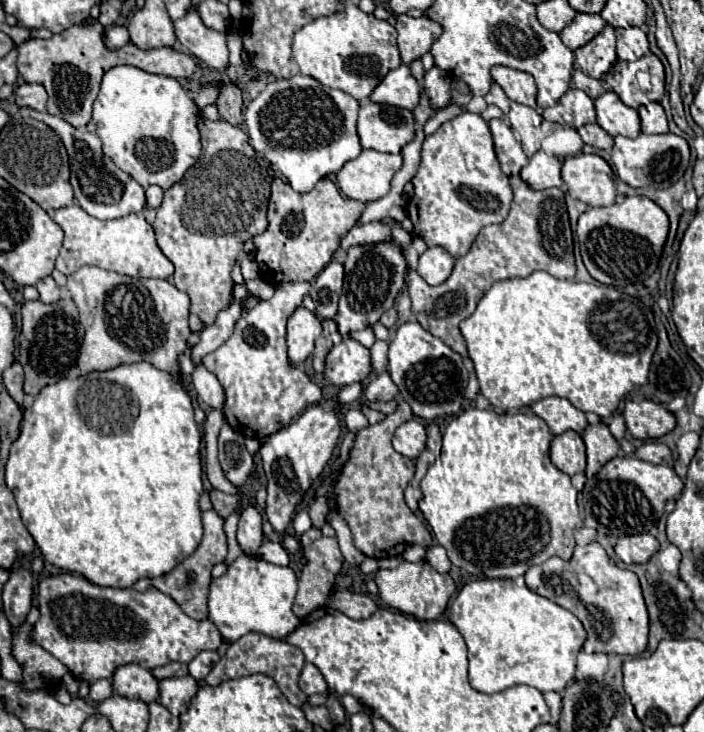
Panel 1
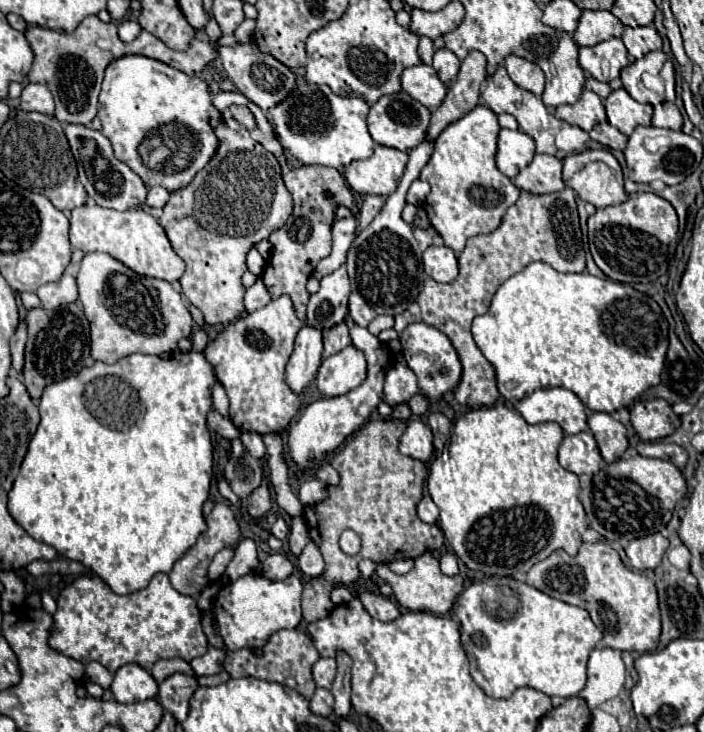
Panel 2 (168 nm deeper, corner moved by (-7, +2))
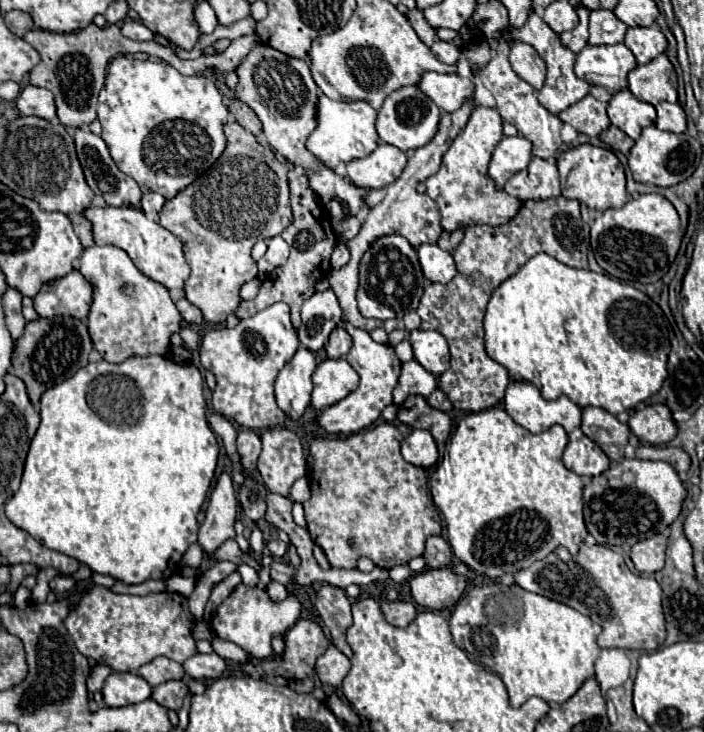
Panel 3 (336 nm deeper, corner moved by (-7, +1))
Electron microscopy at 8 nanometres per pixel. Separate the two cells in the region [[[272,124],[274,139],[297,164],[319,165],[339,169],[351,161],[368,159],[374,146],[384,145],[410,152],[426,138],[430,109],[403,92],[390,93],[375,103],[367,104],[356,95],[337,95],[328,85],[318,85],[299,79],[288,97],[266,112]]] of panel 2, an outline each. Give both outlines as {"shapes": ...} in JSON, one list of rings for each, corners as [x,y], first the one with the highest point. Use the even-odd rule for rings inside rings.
{"shapes":[[[[301,78],[285,100],[266,112],[266,118],[272,124],[274,139],[289,159],[295,157],[297,164],[339,169],[373,154],[376,144],[366,122],[369,109],[370,104],[359,96],[337,95],[328,85],[306,82]]],[[[390,93],[370,104],[366,122],[375,144],[410,152],[426,138],[430,122],[430,109],[412,99],[407,93]]]]}

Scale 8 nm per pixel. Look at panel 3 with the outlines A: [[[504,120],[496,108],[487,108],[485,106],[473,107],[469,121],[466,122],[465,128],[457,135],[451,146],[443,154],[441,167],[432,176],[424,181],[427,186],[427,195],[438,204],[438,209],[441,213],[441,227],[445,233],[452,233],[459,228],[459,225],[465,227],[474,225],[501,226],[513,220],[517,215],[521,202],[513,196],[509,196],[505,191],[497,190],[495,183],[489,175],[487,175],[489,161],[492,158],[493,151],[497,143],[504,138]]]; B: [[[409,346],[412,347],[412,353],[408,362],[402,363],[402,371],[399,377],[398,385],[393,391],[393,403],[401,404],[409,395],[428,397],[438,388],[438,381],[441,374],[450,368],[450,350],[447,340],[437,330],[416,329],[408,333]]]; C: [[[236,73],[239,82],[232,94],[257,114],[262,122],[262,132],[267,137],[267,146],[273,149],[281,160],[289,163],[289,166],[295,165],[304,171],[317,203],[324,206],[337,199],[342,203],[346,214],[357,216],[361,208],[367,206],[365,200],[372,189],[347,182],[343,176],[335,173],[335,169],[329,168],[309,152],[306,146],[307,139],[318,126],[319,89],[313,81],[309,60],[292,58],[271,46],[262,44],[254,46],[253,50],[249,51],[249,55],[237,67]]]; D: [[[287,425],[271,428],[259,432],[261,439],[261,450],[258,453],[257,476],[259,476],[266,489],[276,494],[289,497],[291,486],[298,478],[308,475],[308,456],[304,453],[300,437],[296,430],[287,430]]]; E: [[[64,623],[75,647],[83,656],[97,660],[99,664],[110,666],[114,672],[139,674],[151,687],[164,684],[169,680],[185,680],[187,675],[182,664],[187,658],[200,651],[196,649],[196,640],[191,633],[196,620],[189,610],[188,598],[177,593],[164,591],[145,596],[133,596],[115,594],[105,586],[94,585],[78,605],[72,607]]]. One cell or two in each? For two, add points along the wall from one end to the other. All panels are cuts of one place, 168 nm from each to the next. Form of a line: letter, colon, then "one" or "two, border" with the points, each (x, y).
A: one
B: two, border (412, 358), (416, 359), (438, 378)
C: one
D: one
E: two, border (181, 665), (170, 657), (159, 655), (141, 665), (136, 672)

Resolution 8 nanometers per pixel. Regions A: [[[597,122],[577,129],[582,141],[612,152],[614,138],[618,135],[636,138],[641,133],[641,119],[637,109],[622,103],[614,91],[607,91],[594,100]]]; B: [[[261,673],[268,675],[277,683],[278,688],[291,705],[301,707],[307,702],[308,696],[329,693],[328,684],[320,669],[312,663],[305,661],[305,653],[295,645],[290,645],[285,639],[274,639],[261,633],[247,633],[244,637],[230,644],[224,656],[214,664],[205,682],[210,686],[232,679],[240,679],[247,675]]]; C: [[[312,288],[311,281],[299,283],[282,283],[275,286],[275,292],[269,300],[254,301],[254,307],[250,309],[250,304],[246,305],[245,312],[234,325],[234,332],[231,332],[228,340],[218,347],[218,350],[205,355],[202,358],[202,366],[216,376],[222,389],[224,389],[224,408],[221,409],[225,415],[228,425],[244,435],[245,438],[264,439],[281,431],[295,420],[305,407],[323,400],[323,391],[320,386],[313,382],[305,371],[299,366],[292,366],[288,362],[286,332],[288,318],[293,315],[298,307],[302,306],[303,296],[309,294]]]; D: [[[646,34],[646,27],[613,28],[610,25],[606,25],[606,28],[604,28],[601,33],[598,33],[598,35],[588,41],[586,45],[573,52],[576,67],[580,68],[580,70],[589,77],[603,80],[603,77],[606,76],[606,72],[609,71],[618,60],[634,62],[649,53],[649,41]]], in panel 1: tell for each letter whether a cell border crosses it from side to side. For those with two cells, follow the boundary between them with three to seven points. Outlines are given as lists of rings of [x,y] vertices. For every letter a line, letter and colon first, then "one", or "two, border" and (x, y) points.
A: two, border (597, 121), (607, 132), (615, 137)
B: two, border (307, 662), (301, 668), (298, 680), (298, 686), (307, 696)
C: one
D: two, border (615, 28), (615, 52), (618, 59)

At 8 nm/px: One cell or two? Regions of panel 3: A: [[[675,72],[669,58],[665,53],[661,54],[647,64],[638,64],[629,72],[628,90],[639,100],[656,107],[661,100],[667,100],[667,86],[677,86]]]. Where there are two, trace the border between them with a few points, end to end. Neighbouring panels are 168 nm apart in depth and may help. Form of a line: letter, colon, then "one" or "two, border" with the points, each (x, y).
A: one

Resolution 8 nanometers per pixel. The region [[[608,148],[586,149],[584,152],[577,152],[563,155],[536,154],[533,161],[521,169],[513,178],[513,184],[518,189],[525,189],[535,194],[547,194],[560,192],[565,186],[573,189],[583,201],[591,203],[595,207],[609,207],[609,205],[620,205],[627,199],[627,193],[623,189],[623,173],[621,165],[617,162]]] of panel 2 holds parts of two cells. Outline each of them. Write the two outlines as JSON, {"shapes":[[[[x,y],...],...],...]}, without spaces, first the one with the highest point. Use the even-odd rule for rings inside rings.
{"shapes":[[[[608,148],[586,149],[584,152],[566,154],[561,157],[562,178],[564,184],[573,189],[583,201],[591,203],[595,207],[609,207],[620,205],[627,199],[627,193],[623,189],[623,173],[618,163]]],[[[536,154],[533,161],[513,178],[518,189],[535,194],[560,192],[565,188],[559,155]]]]}

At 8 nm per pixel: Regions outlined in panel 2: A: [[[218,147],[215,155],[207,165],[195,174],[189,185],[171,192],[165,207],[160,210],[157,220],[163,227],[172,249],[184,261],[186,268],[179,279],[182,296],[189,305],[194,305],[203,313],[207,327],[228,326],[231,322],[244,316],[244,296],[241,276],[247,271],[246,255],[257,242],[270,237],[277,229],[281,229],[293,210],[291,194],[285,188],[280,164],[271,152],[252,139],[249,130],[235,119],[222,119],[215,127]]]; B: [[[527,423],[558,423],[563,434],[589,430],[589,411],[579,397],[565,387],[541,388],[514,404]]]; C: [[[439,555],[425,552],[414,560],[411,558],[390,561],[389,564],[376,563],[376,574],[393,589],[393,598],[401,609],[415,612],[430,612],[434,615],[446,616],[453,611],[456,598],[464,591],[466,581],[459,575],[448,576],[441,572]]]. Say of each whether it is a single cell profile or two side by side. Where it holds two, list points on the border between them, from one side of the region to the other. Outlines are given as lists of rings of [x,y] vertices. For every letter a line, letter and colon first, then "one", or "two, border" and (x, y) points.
A: one
B: one
C: two, border (414, 560), (413, 565), (402, 574), (394, 572), (388, 564)

